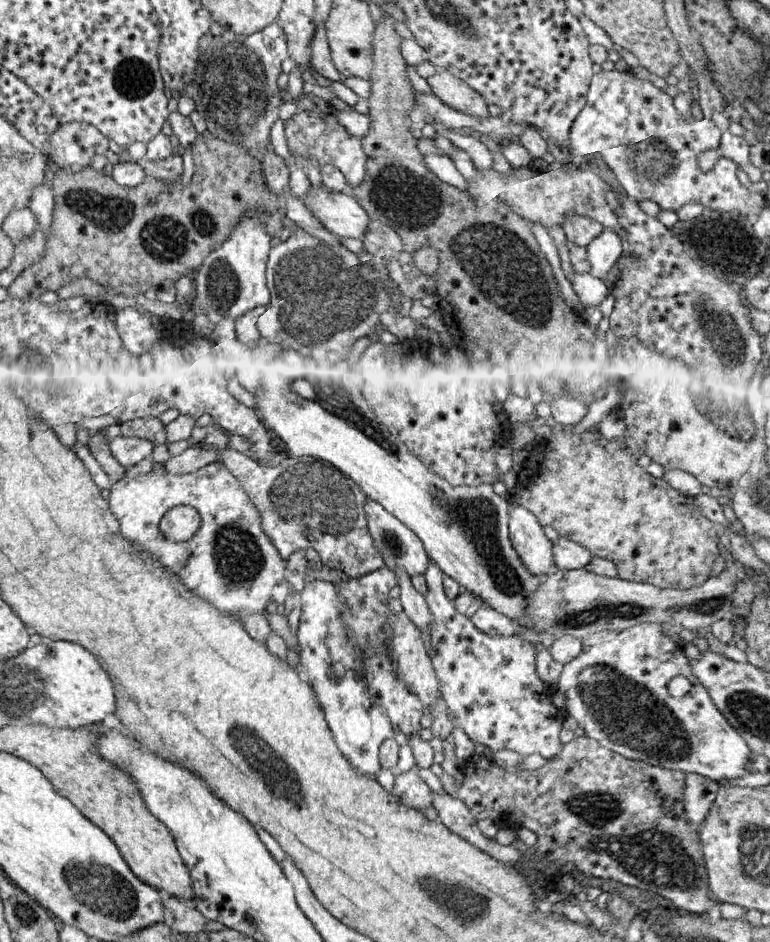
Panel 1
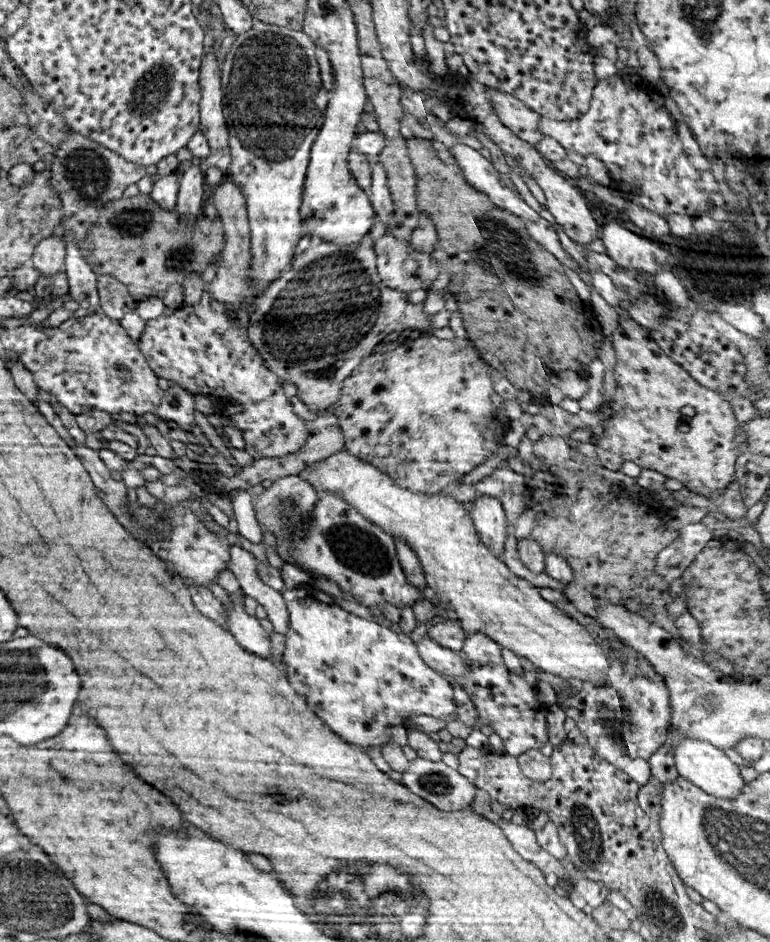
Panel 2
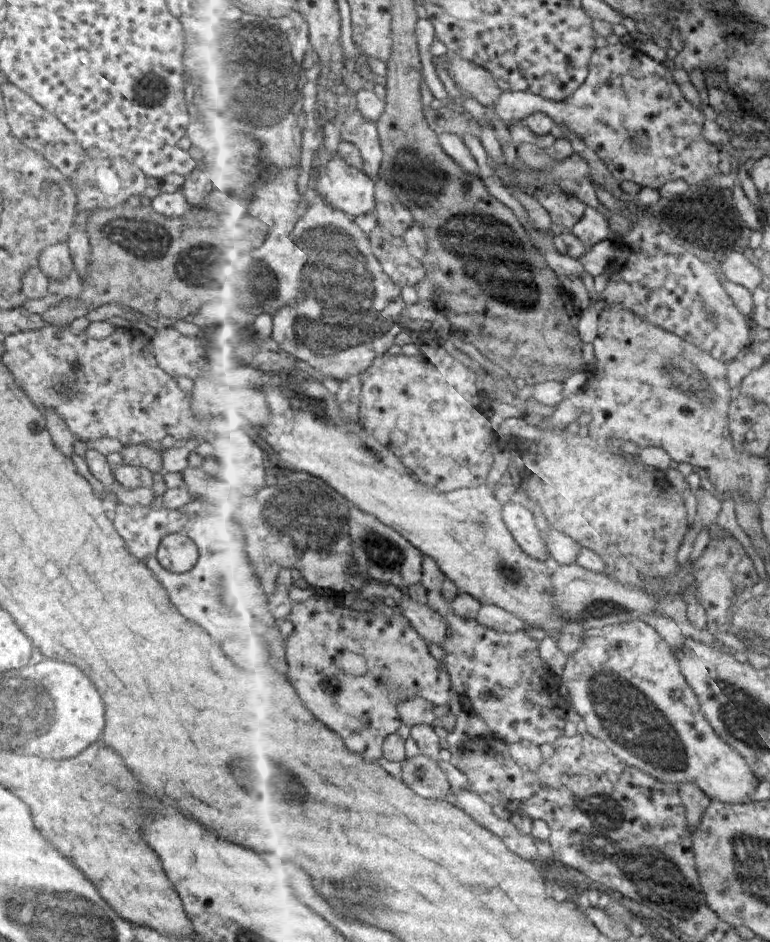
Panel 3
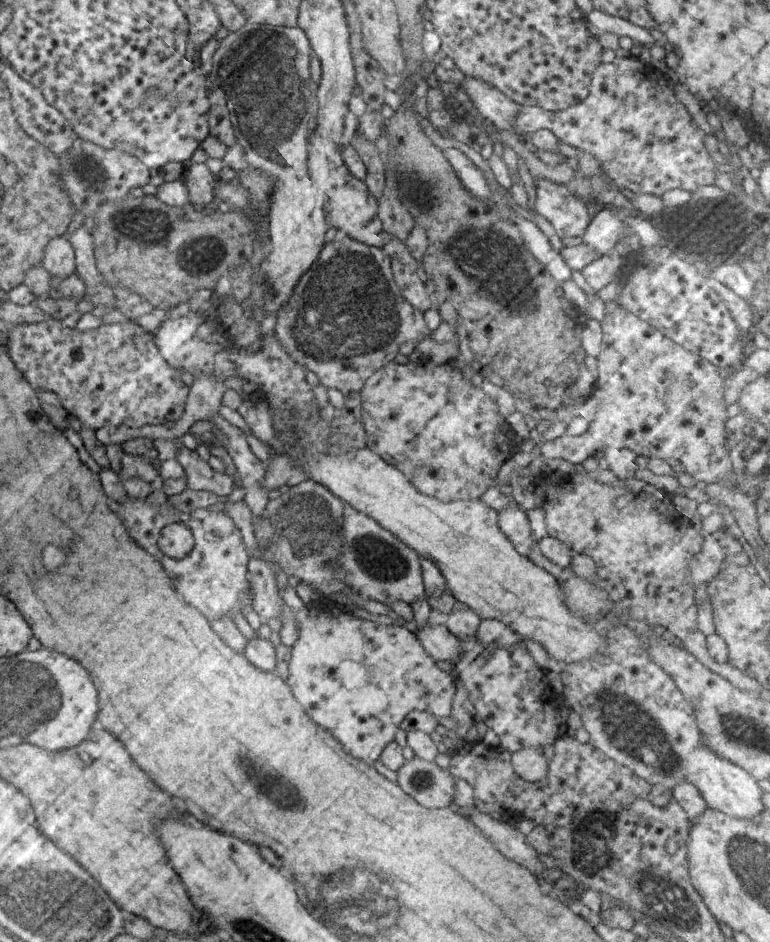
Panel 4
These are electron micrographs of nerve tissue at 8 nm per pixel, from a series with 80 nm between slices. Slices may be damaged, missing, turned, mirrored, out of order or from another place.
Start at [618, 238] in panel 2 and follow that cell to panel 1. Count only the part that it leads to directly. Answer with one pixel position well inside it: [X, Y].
[603, 254]

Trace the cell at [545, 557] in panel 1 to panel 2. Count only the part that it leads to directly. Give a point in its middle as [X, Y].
[488, 515]

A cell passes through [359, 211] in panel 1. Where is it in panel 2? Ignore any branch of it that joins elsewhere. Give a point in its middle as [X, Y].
[333, 205]

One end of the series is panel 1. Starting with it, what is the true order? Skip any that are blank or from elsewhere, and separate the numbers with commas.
1, 3, 4, 2

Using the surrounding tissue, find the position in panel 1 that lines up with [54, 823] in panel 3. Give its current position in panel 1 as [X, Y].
[73, 789]

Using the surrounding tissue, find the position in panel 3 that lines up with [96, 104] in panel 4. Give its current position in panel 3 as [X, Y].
[97, 116]

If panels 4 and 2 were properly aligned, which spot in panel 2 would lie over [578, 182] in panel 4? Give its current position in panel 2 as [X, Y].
[583, 189]

